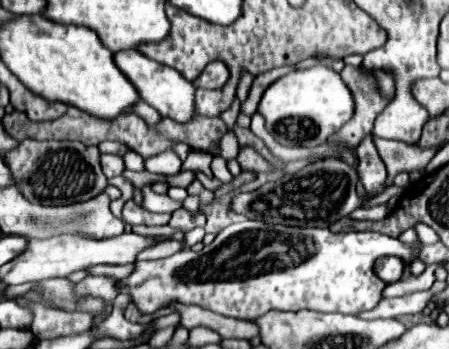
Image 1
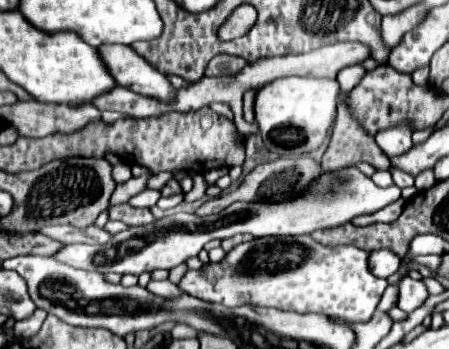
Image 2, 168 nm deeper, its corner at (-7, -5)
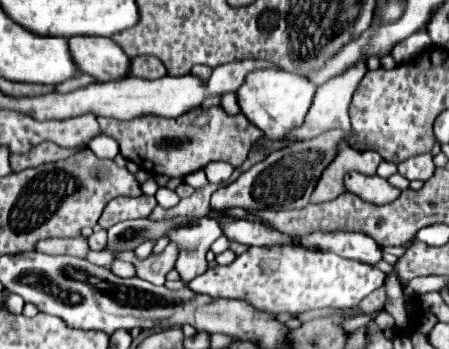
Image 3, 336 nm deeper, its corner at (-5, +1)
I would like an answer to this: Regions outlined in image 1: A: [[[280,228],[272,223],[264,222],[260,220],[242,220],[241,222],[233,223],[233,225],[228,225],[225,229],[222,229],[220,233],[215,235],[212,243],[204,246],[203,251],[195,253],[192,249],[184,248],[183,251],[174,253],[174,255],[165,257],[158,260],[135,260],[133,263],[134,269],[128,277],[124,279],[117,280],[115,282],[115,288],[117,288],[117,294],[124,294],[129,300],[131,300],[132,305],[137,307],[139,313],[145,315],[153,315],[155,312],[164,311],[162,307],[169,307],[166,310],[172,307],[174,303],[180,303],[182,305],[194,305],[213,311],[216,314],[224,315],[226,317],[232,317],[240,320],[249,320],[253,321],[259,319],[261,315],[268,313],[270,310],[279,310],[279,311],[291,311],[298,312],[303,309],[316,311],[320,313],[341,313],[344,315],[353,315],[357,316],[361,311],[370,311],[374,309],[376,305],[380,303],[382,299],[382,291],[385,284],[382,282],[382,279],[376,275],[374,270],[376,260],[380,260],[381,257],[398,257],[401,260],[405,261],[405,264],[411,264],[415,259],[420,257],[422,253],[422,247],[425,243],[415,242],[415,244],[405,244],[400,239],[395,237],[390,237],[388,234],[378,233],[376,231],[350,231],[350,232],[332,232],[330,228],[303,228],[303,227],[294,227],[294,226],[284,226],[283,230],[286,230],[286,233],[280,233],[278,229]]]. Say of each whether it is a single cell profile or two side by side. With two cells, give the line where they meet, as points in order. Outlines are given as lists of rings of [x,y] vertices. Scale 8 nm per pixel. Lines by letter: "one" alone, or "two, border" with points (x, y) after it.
A: one

